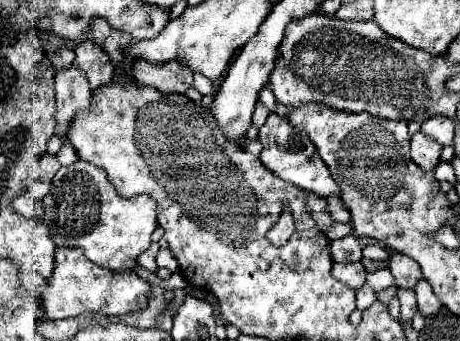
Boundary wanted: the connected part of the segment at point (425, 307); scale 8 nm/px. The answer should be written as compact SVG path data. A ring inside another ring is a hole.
M426 279L418 281L418 285L414 287L414 293L418 297L418 311L424 315L424 317L430 317L430 315L436 315L440 309L442 309L442 303L438 301L438 297L434 295L430 283Z

